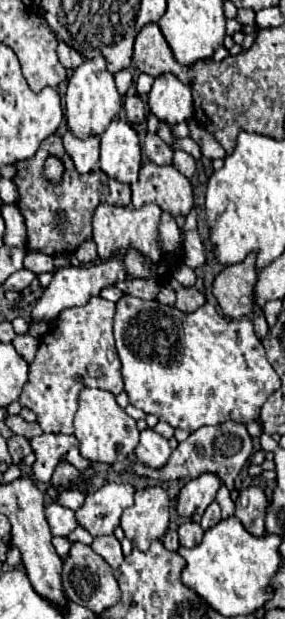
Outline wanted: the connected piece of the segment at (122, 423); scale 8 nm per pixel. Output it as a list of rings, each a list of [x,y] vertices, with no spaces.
[[[84,389],[80,393],[74,427],[76,427],[74,435],[80,441],[80,455],[90,461],[98,461],[98,463],[124,461],[130,453],[134,453],[138,445],[136,421],[124,413],[124,409],[116,403],[110,391]]]

